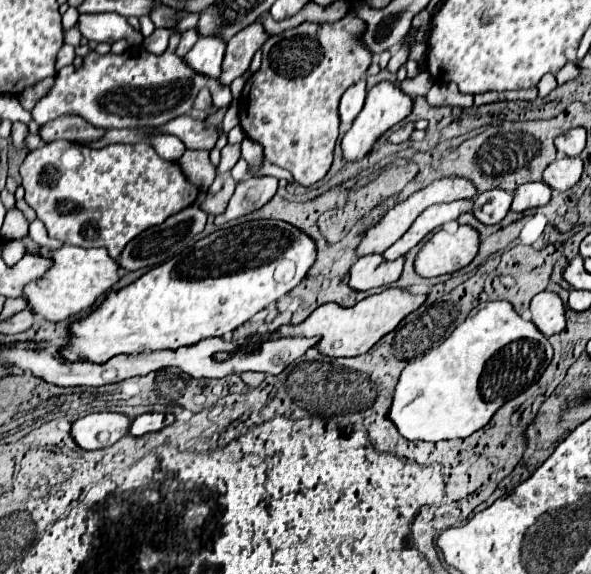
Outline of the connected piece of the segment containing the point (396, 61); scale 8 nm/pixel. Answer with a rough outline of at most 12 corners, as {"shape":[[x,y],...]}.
{"shape":[[409,45],[401,47],[389,61],[387,69],[397,73],[409,59]]}

